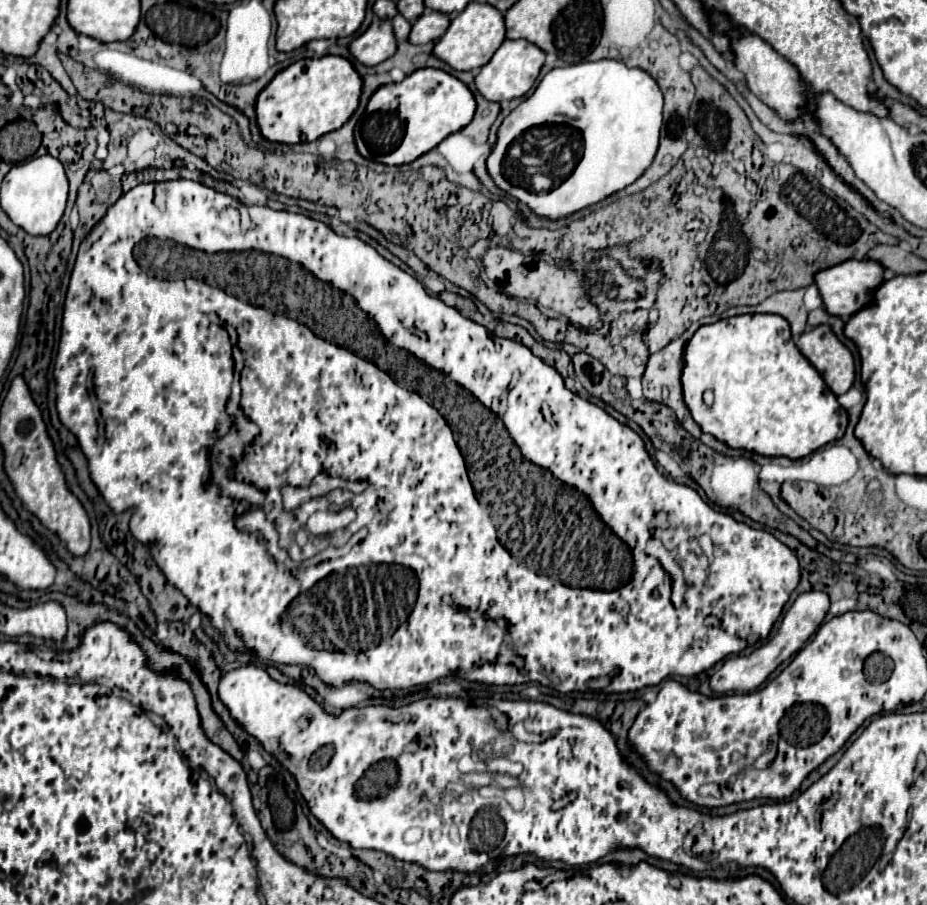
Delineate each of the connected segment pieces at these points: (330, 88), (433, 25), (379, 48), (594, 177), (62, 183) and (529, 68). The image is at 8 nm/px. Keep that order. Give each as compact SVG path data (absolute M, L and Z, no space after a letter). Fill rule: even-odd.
M339 55L301 59L281 73L257 97L257 125L269 141L295 145L315 141L325 133L343 127L359 107L363 79L353 63Z
M437 11L423 13L423 15L413 23L409 41L413 41L415 45L423 45L423 43L429 43L429 41L433 41L433 39L437 41L437 39L447 31L449 25L451 25L451 17L445 15L445 13L437 13Z
M373 19L373 25L351 43L351 53L363 65L379 65L395 55L397 39L389 19Z
M615 59L559 67L549 71L537 85L535 93L503 121L487 169L497 187L507 195L529 205L537 215L561 219L625 189L645 173L657 153L659 131L663 125L661 113L663 95L659 85L643 69L631 69Z
M41 155L35 159L27 159L25 163L13 165L1 183L3 211L15 225L25 229L29 235L49 235L63 217L65 203L67 203L67 175L61 161L51 155Z
M505 39L503 45L493 55L493 59L475 77L475 85L487 101L497 101L497 103L511 101L511 99L523 97L533 87L535 79L541 73L543 63L545 63L545 51L539 49L537 45L533 45L525 39L515 39L515 41Z

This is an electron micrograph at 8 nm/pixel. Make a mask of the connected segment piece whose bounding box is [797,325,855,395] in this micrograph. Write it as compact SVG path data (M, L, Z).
M817 325L811 331L805 331L799 337L797 347L821 373L835 395L843 395L851 389L855 381L855 359L829 325Z

